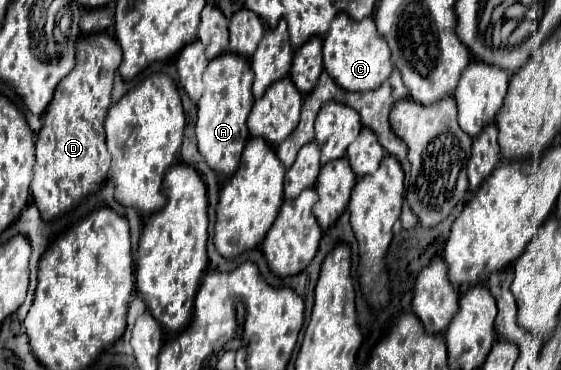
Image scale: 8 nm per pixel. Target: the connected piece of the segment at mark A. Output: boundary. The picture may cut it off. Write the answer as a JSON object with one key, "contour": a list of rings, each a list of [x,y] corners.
{"contour":[[[222,53],[212,59],[204,71],[204,93],[198,101],[198,121],[196,121],[196,139],[198,151],[210,169],[232,175],[240,163],[240,153],[248,141],[246,117],[252,109],[252,67],[250,61],[238,53]]]}

